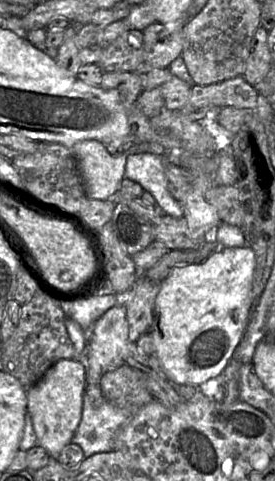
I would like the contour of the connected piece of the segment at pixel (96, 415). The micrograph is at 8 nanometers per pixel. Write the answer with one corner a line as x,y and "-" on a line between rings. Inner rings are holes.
84,394
82,418
71,442
82,448
85,458
112,452
116,431
138,410
136,406
119,408
105,399
99,407
94,407

